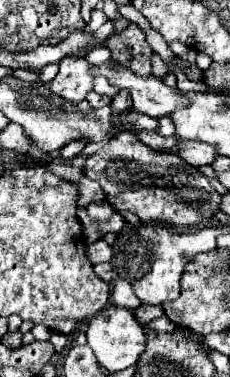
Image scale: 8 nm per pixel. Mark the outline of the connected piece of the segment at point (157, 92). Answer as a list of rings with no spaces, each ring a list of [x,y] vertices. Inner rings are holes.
[[[107,63],[99,65],[101,73],[109,79],[109,85],[117,89],[129,89],[133,95],[133,105],[139,113],[149,113],[149,117],[163,117],[177,109],[177,105],[185,105],[185,99],[177,89],[163,85],[157,77],[139,77],[125,67],[111,69]]]

